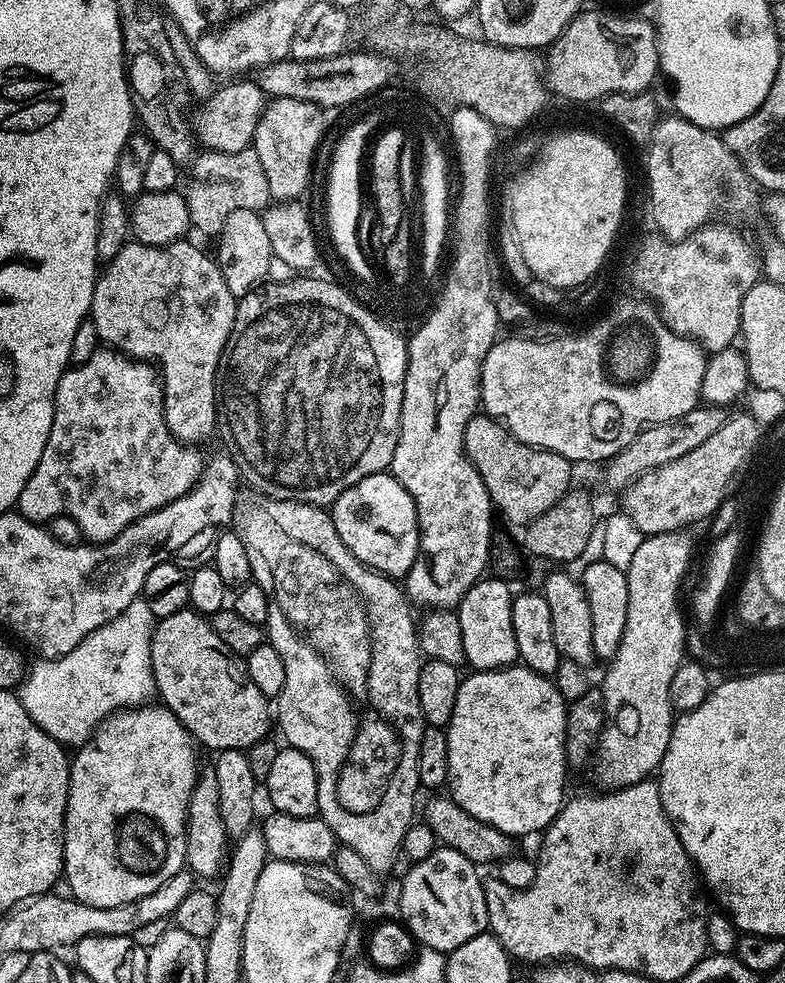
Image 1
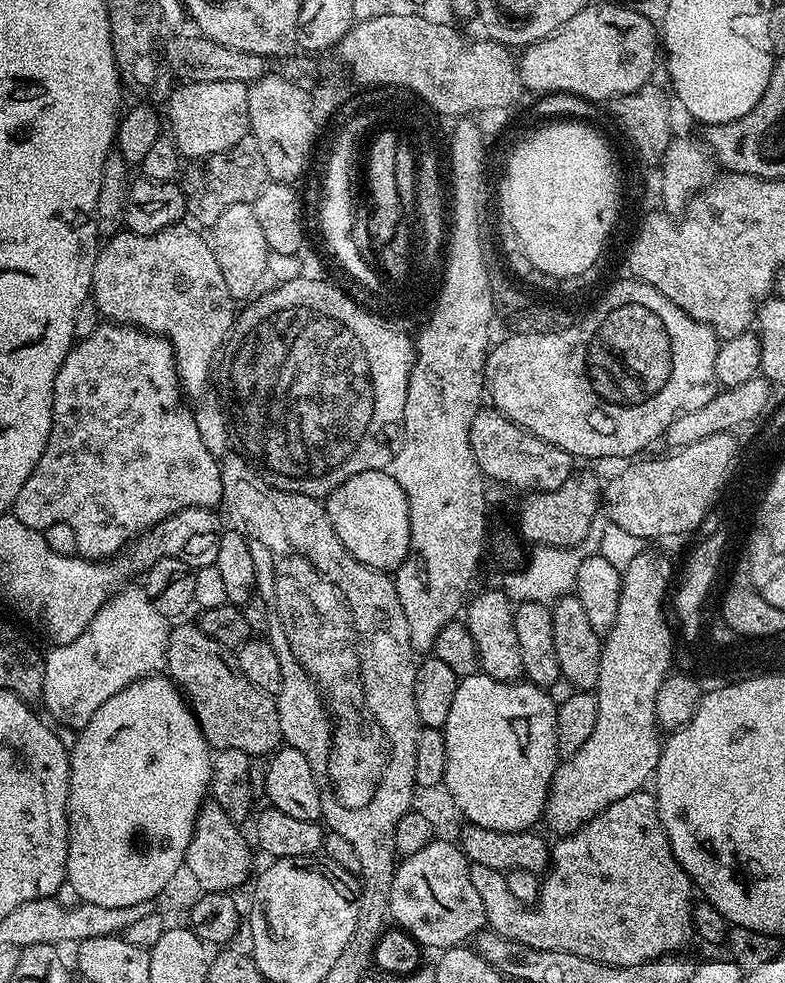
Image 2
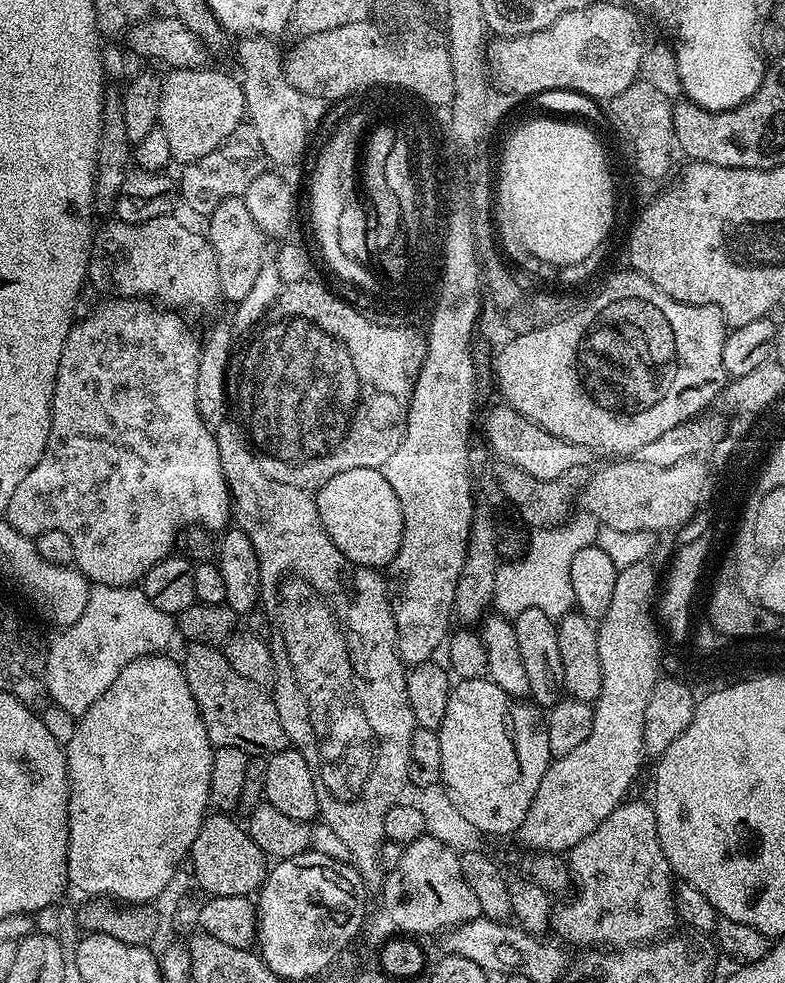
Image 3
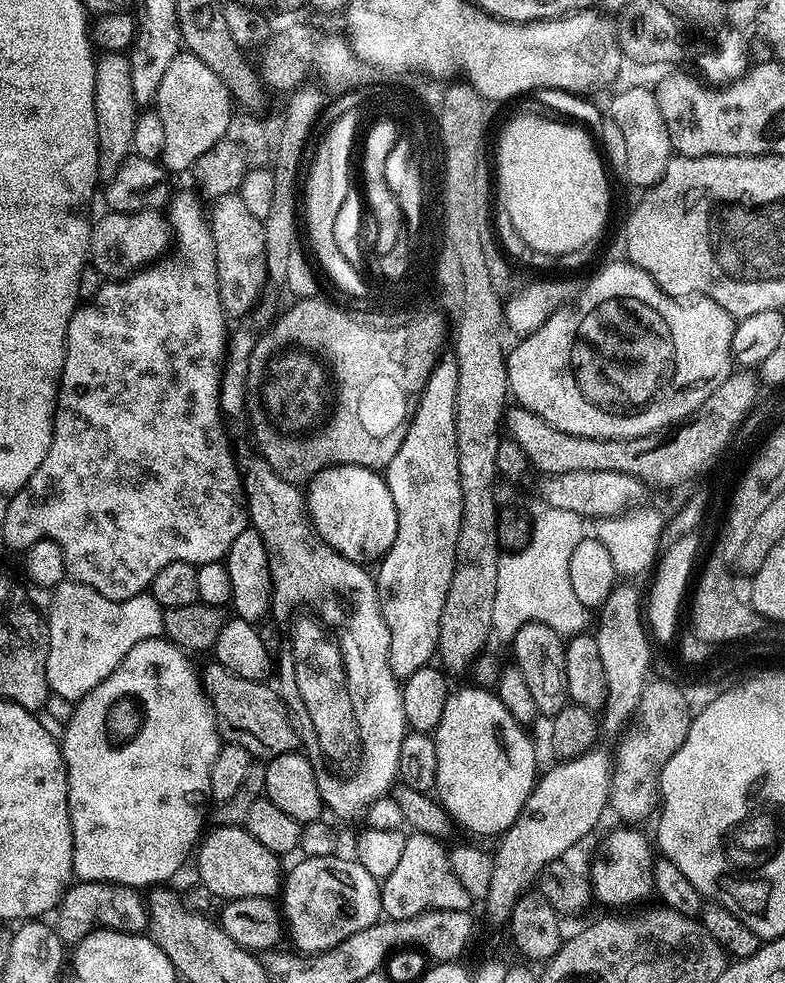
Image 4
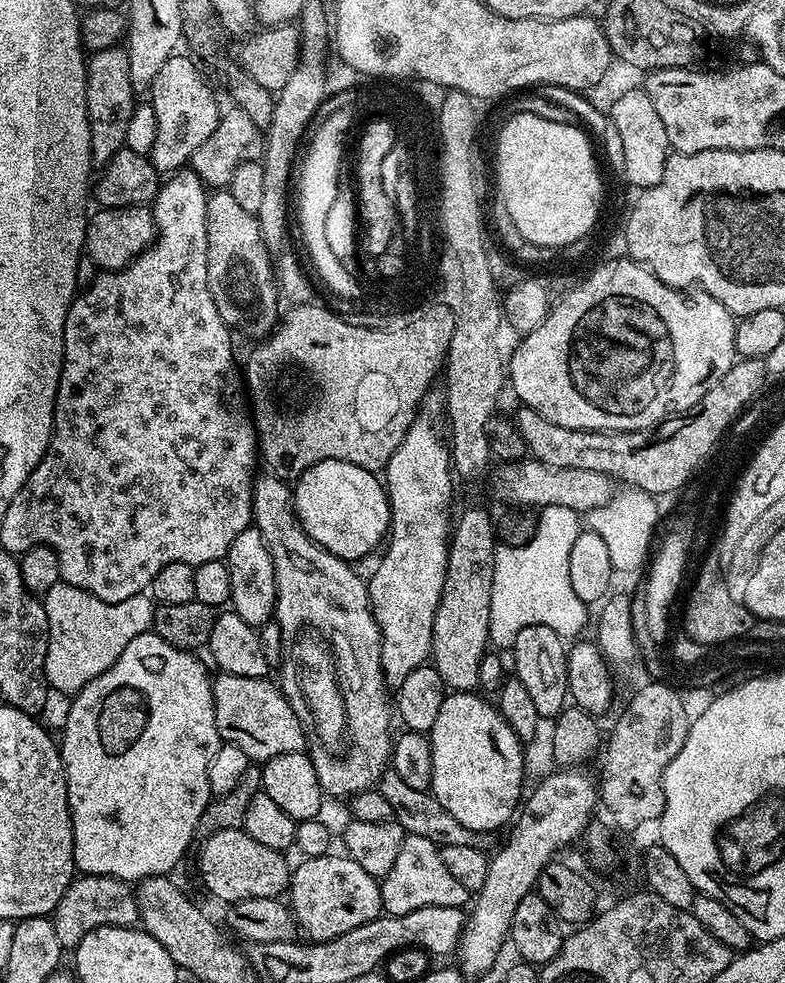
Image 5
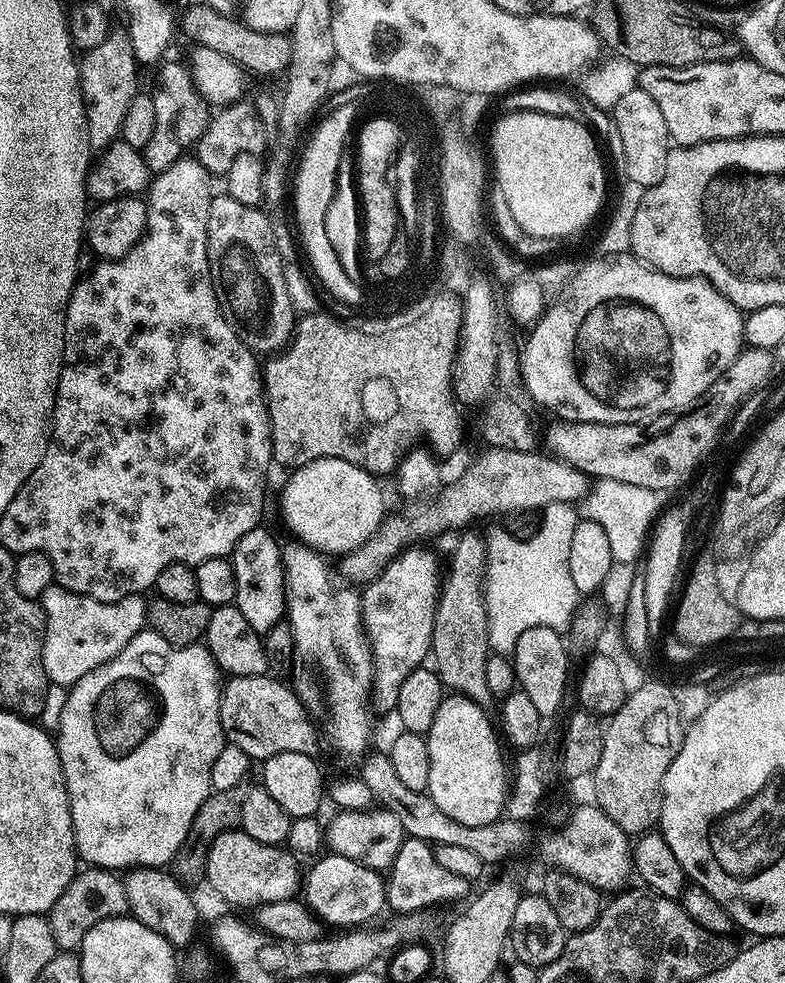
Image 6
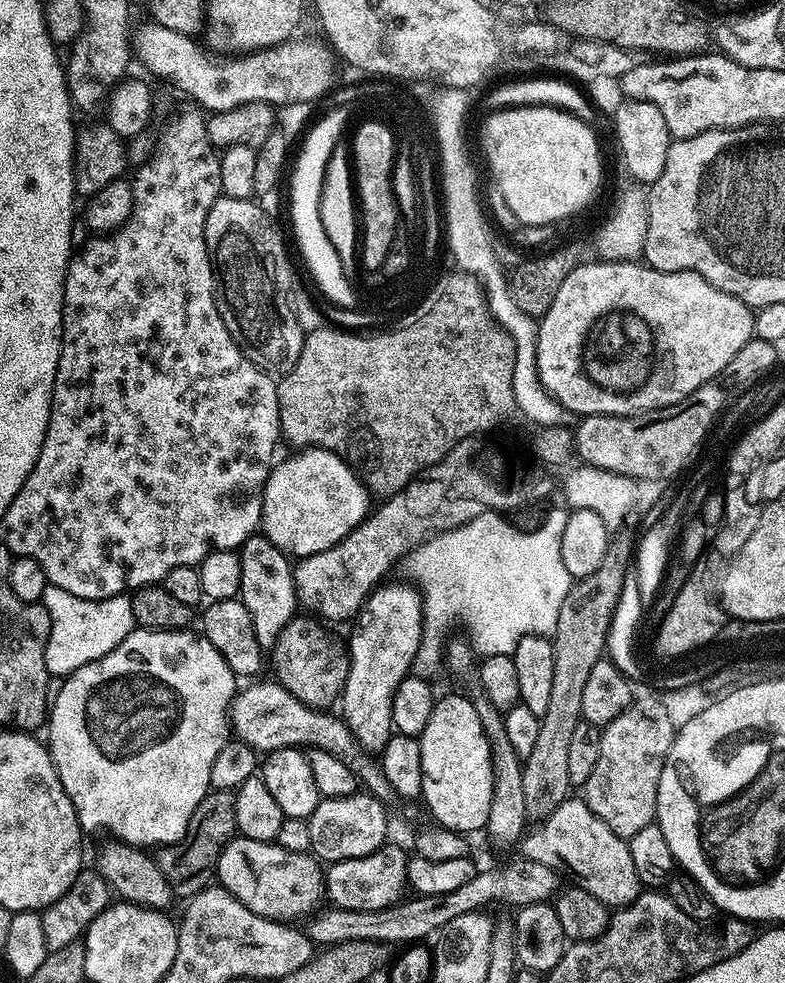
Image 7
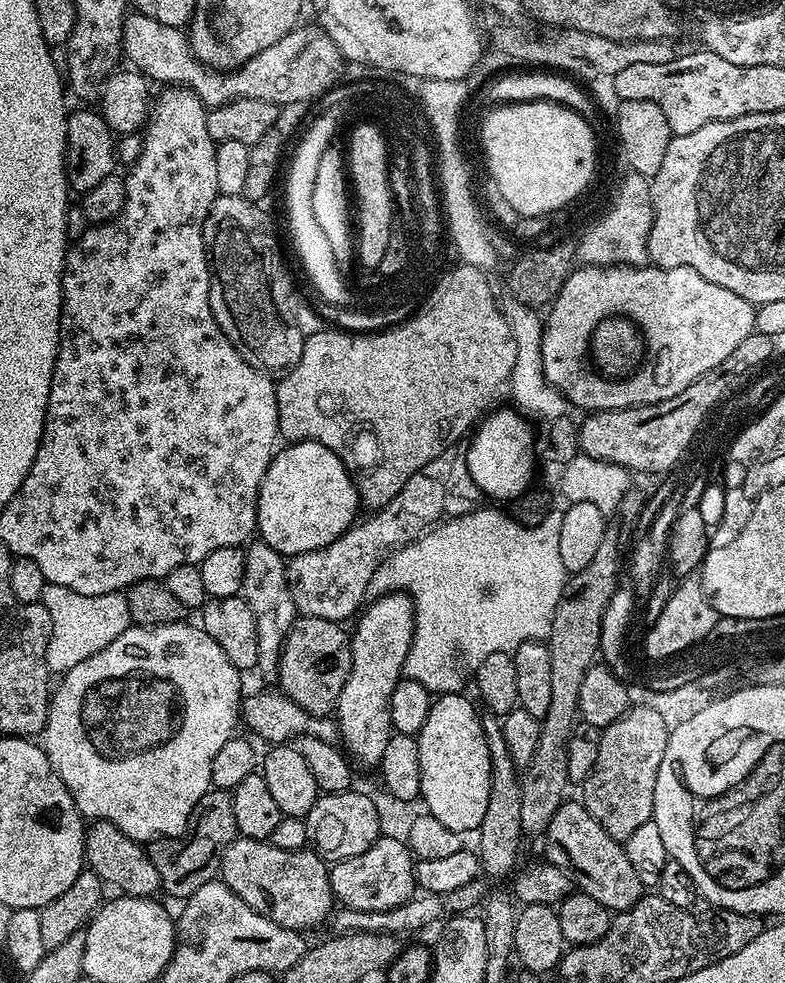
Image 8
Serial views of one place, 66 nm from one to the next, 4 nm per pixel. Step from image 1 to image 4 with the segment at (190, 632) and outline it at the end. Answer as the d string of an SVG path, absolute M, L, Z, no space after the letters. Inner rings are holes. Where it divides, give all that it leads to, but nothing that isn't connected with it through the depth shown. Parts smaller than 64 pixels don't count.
M217 662L206 665L204 672L202 668L202 685L205 696L212 704L216 730L223 743L242 746L242 750L264 762L297 747L298 741L292 721L289 720L288 712L280 700L280 693L275 687L267 688L267 683L236 677Z

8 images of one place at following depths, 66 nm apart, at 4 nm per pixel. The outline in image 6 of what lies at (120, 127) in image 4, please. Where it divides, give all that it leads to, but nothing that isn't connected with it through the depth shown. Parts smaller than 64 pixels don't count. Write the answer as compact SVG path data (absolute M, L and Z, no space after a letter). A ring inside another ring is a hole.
M109 31L104 40L83 53L80 65L80 93L84 99L84 113L88 127L88 145L93 150L103 150L120 135L122 118L130 102L136 97L136 68L138 61L131 48L127 31Z

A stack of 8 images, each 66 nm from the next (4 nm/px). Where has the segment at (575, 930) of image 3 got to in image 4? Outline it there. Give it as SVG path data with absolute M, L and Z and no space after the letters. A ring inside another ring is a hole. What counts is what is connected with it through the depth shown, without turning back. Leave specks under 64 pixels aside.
M620 826L608 836L608 848L604 848L592 860L592 872L590 879L594 889L594 896L597 901L616 908L612 910L624 910L627 904L636 904L644 900L654 892L653 882L655 870L654 844L644 832L639 832L636 826Z

